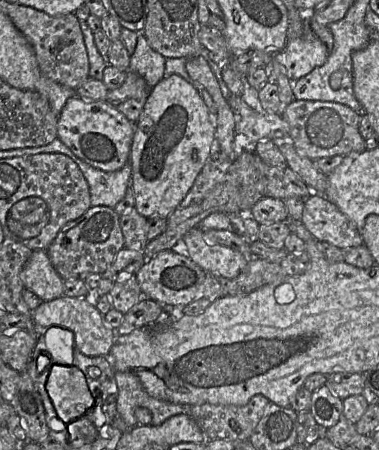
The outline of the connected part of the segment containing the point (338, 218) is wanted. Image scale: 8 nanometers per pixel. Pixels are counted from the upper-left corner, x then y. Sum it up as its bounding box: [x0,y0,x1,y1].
[301,194,363,250]

